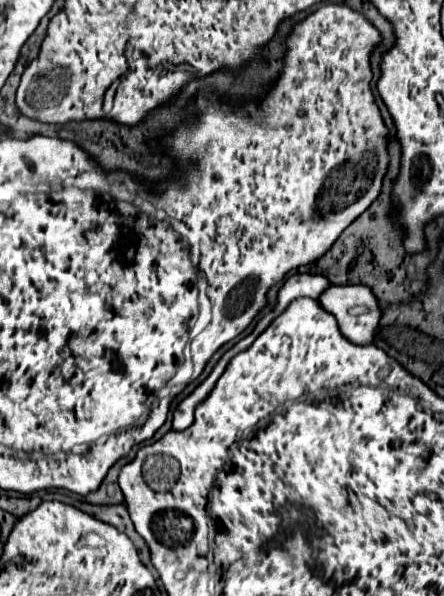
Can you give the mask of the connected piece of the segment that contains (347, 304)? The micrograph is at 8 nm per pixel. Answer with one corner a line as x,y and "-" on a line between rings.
332,286
328,288
320,298
320,304
336,316
340,332
356,344
370,344
380,328
380,320
382,320
382,306
378,302
378,298
374,296
374,292
368,286

